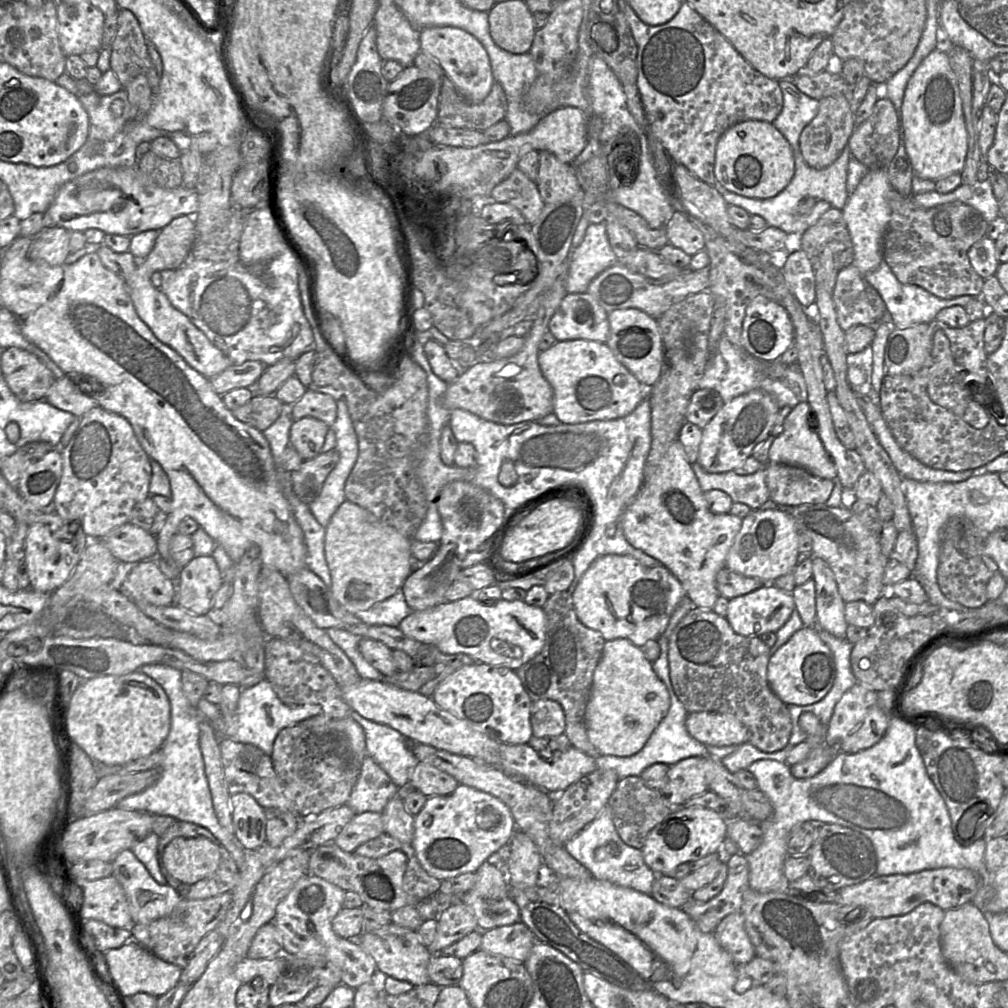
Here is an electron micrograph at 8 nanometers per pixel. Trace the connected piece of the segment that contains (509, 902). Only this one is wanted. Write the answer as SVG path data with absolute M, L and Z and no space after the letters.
M484 862L476 871L472 888L460 897L477 921L478 930L514 924L520 921L520 910L508 893L505 869Z

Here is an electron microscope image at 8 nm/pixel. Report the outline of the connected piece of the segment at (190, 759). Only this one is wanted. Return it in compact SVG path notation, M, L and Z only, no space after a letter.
M146 664L139 670L154 679L165 691L170 703L170 730L161 747L163 760L158 781L145 790L122 799L116 807L147 812L151 815L169 816L176 821L202 826L221 842L240 869L244 863L245 849L234 835L221 827L214 811L199 744L201 715L197 708L191 706L182 690L181 671L162 664Z

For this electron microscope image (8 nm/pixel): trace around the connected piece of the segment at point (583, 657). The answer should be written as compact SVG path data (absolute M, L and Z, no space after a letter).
M568 591L556 592L549 595L542 609L546 618L546 638L543 649L533 659L517 669L516 673L532 702L553 700L562 706L566 721L565 734L570 740L571 745L594 758L598 757L600 755L599 752L588 738L585 724L585 712L592 686L594 670L601 658L606 641L599 632L586 627L579 621L573 605L572 594Z

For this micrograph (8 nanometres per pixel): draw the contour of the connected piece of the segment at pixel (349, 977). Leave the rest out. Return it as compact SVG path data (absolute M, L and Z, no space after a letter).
M308 873L296 882L277 905L273 924L285 955L289 957L324 956L340 970L342 984L355 989L366 982L376 980L376 966L356 939L341 938L332 929L332 920L343 907L344 892L325 879Z

